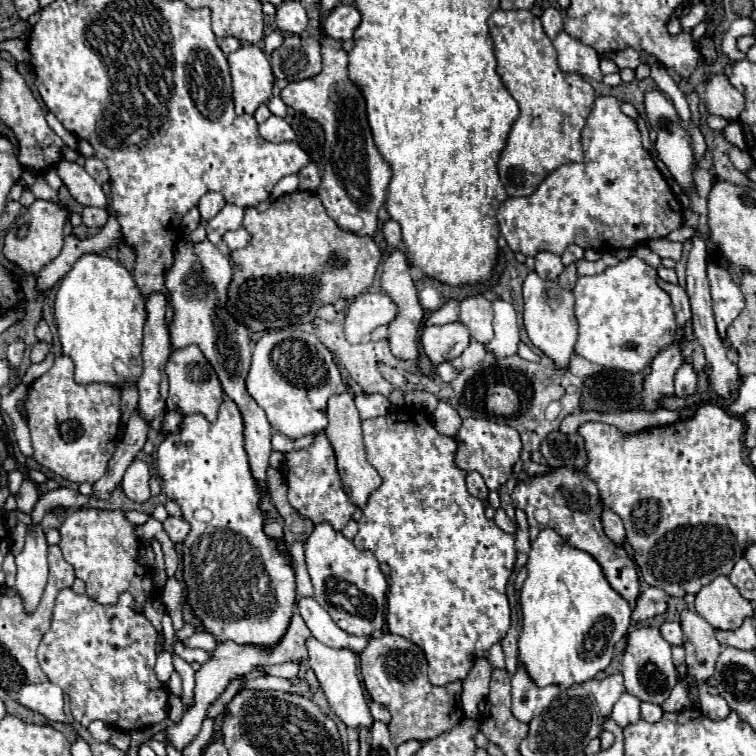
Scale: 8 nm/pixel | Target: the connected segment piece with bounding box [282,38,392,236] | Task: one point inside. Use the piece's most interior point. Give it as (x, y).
(356, 177)

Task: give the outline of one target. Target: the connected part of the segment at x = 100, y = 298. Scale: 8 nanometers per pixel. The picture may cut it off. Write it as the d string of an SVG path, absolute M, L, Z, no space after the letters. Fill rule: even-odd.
M82 254L60 280L54 302L56 326L64 354L74 360L78 384L136 382L142 374L142 326L146 322L144 296L132 274L116 260Z

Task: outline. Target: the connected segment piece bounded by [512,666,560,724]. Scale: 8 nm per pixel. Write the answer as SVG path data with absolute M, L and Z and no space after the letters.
M518 666L518 672L512 678L512 714L516 720L528 724L536 714L540 714L540 710L548 708L558 694L558 686L534 686L524 666Z

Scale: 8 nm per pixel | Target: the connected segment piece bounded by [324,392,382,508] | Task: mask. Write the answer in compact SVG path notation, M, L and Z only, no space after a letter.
M342 392L338 396L332 396L328 400L326 412L328 412L328 428L324 432L326 432L326 436L334 448L336 462L338 462L338 474L344 482L344 490L358 508L364 508L368 496L382 484L382 480L380 480L378 472L374 470L374 466L366 460L366 450L362 444L362 428L360 428L362 420L360 420L360 414L356 410L354 396L350 392Z

